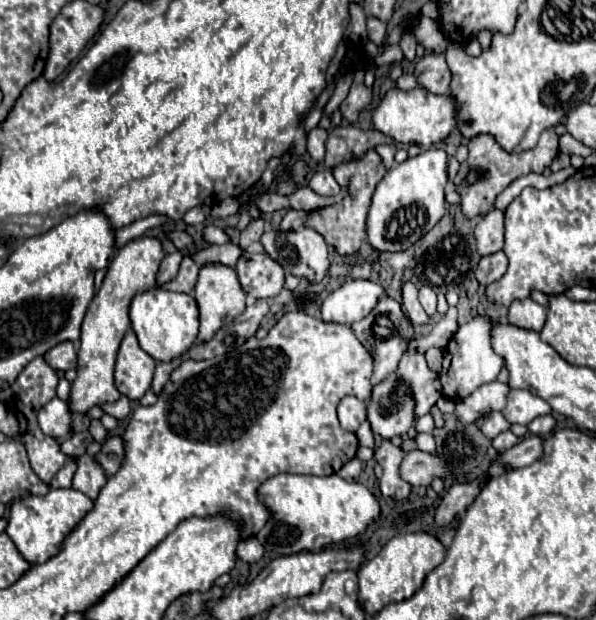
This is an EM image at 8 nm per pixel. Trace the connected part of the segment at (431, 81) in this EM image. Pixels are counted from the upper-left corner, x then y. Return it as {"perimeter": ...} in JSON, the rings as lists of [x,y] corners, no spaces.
{"perimeter":[[[426,54],[414,68],[418,86],[434,94],[450,92],[450,70],[444,54]]]}

